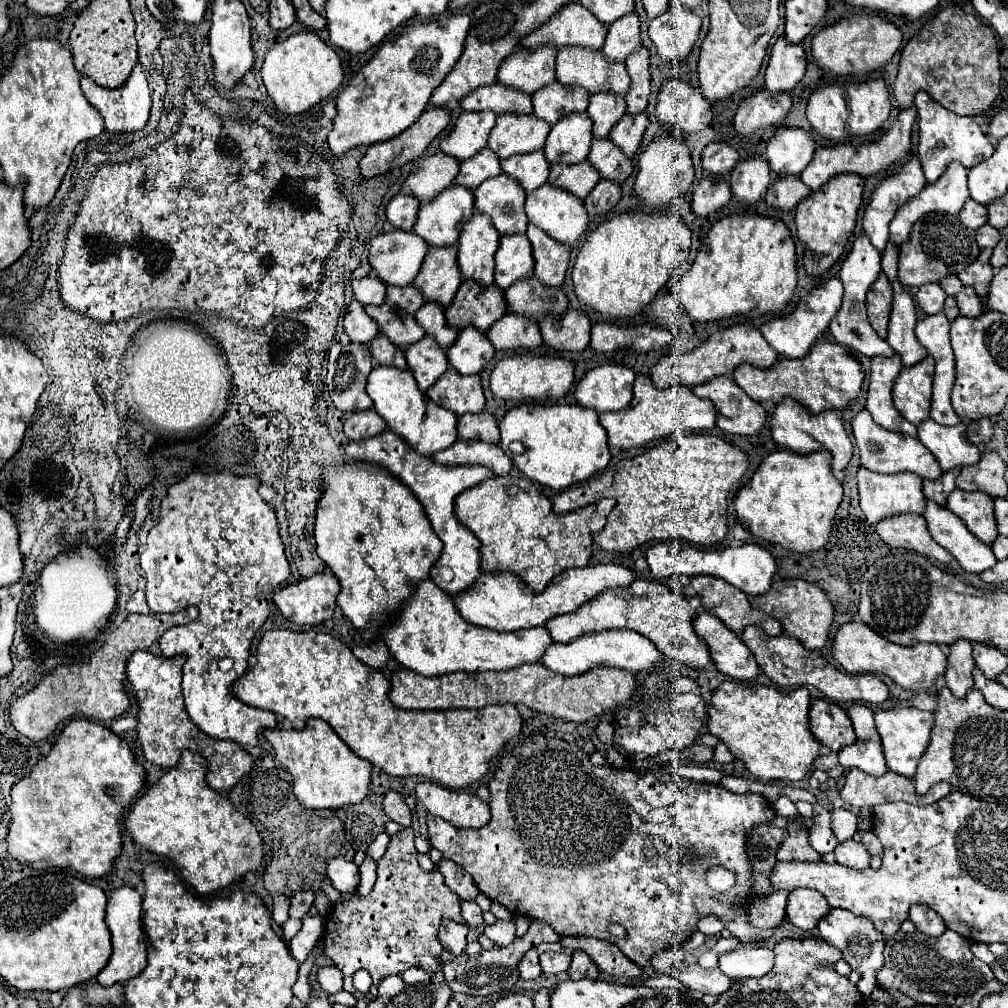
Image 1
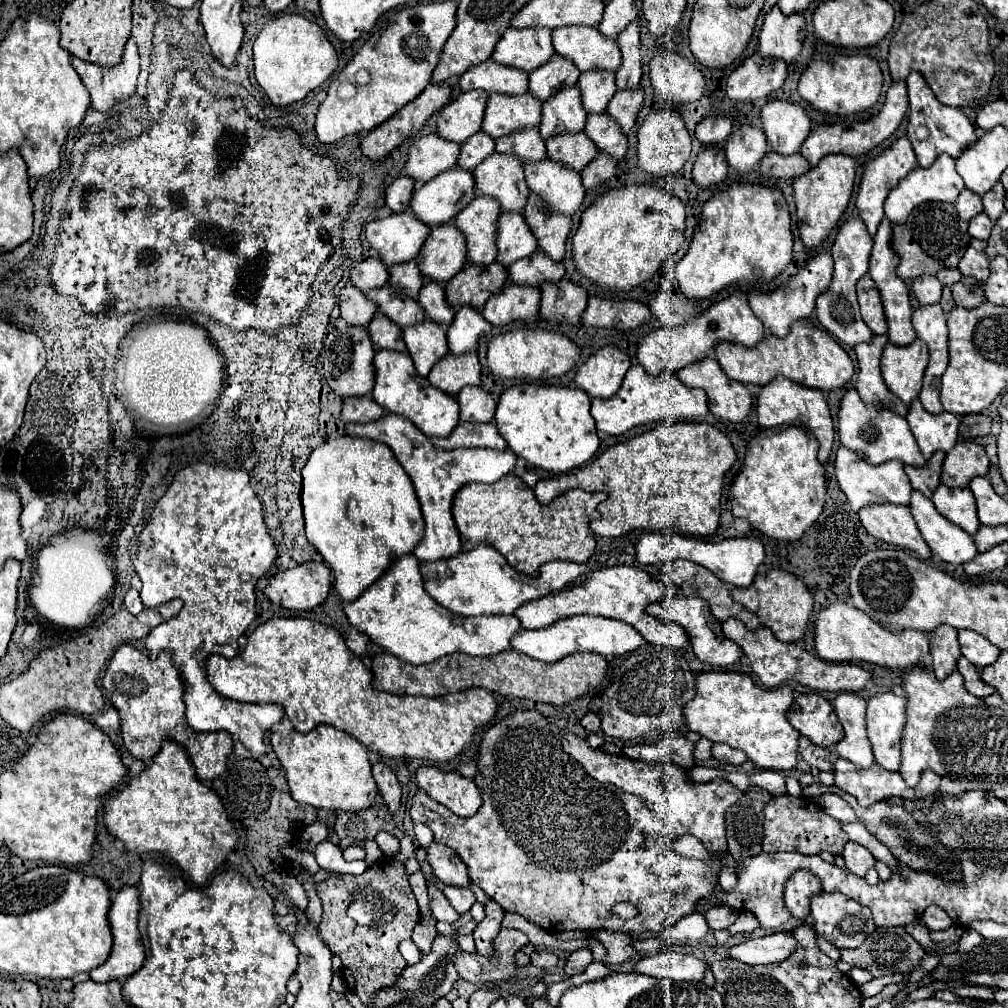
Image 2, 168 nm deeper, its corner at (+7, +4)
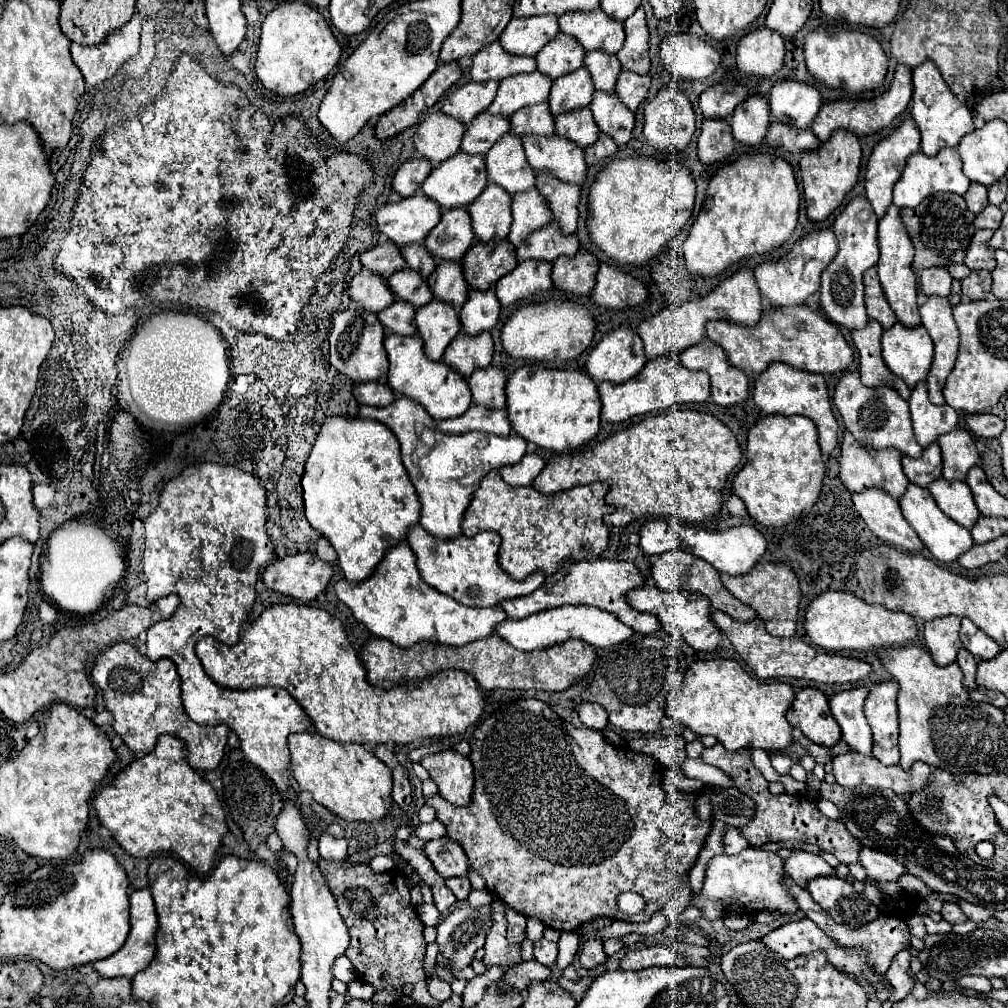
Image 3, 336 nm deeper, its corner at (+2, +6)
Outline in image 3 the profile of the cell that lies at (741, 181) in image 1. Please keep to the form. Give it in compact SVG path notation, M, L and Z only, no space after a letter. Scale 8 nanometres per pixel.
M751 94L737 106L731 116L731 128L735 140L755 146L759 144L769 128L769 104L763 94Z

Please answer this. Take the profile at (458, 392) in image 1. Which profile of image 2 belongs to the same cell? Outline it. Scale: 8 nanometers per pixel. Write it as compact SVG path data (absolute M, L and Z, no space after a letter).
M446 354L428 374L428 382L444 394L458 396L464 386L480 386L480 364L476 354Z

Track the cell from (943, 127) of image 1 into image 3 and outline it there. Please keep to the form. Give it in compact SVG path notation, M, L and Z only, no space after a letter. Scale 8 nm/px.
M925 60L921 66L913 68L913 98L911 98L911 114L921 130L921 150L927 156L935 156L941 148L955 148L959 140L973 132L973 116L961 98L957 98L945 80L941 78L937 66L931 60Z

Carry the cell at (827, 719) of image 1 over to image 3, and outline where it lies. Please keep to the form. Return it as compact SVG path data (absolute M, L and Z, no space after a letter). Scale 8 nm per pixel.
M801 688L787 712L787 720L815 744L835 746L841 730L829 712L829 702L817 688Z

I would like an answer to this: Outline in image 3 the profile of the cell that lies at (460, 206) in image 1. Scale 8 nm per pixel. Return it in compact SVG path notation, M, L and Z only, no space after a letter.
M457 152L457 156L435 166L423 182L423 192L431 200L439 202L443 210L455 206L469 206L487 186L487 170L483 156L469 156Z

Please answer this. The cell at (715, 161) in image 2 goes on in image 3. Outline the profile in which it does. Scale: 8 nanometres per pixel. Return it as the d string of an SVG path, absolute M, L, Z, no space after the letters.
M703 120L697 142L699 142L697 144L699 160L703 164L719 162L729 154L733 154L733 148L735 148L735 140L727 120Z

